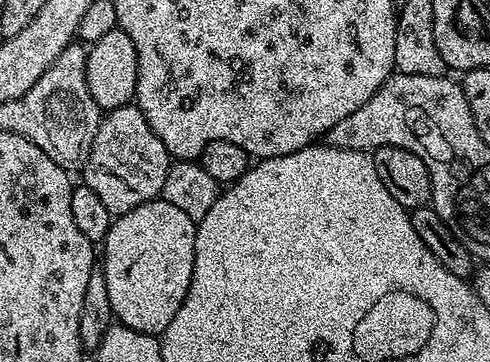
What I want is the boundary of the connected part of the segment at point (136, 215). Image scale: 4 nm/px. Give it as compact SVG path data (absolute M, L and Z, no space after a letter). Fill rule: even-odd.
M161 199L142 203L113 220L102 242L102 268L112 315L119 324L153 335L170 327L170 319L178 315L178 307L182 307L190 287L196 226L197 222L185 212Z

